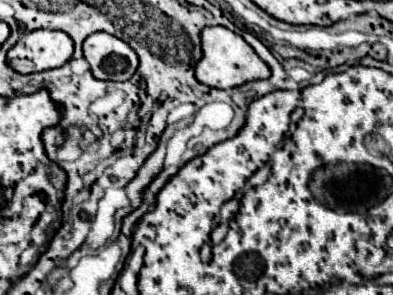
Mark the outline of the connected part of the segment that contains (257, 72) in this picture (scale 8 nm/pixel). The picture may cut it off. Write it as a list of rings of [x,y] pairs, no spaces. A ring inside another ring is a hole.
[[[208,26],[202,30],[202,60],[196,64],[196,78],[210,86],[210,88],[222,88],[222,90],[228,90],[228,88],[236,88],[236,86],[242,86],[244,82],[250,82],[250,80],[258,80],[258,78],[270,78],[270,68],[266,66],[266,62],[262,62],[262,58],[258,58],[258,54],[248,46],[248,42],[224,28],[224,26]]]

